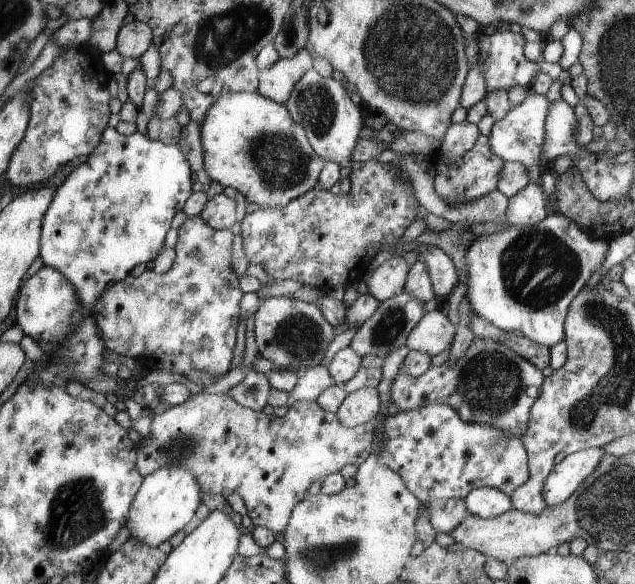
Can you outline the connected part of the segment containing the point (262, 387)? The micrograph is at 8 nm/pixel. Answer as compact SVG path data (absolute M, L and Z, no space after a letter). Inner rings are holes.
M249 369L242 382L227 390L226 395L236 400L237 404L241 406L254 411L262 411L264 406L268 404L267 399L271 389L272 386L266 373Z

